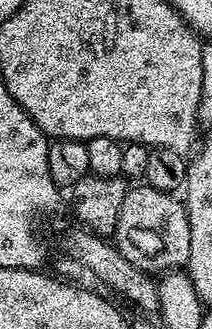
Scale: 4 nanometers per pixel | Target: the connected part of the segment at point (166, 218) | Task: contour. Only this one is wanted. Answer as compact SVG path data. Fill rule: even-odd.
M144 182L139 186L140 188L128 187L124 201L121 203L113 235L115 248L126 262L132 263L143 272L162 274L170 270L182 269L189 258L189 230L191 229L186 203L178 195L153 189Z

